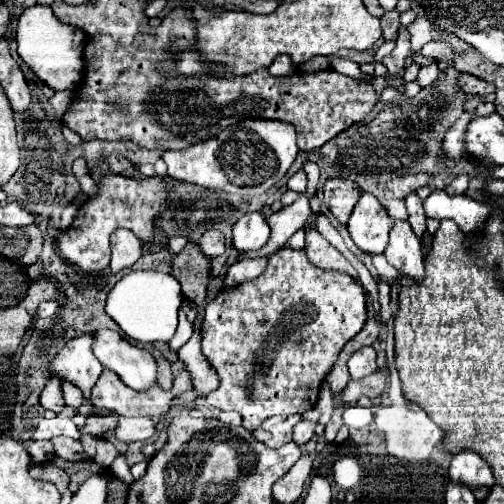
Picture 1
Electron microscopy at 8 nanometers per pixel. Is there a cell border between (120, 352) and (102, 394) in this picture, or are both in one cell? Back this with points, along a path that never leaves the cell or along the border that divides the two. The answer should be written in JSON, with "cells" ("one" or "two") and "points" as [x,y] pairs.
{"cells":"two","points":[[105,369],[115,372],[126,386],[134,390],[147,390],[157,383]]}

